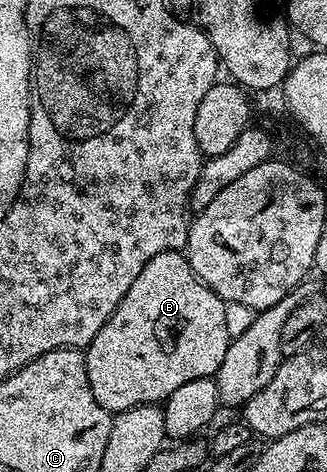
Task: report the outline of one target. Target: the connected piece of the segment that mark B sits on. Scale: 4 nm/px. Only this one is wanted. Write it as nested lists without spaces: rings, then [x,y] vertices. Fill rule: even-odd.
[[[183,252],[159,253],[142,267],[114,315],[86,347],[90,391],[113,415],[139,405],[160,405],[193,379],[215,378],[229,342],[226,302],[198,279]]]

